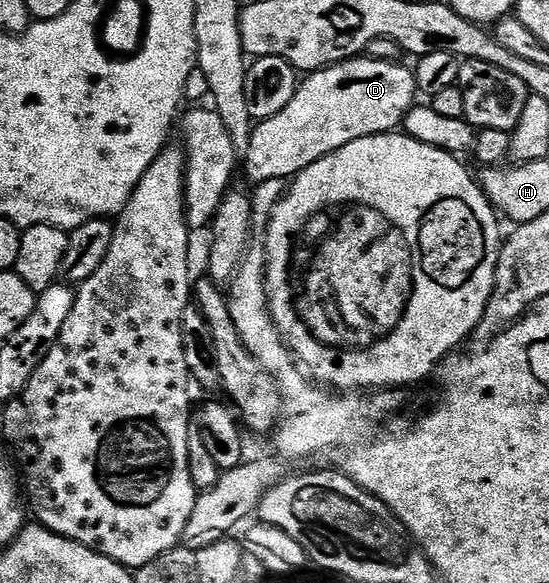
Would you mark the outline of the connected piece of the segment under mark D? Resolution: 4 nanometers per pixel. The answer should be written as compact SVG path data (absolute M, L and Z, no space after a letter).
M357 56L340 62L337 66L326 66L322 70L309 73L305 77L308 79L305 82L303 79L297 85L294 100L290 100L290 104L286 104L286 108L282 108L278 116L270 116L253 125L250 144L242 156L242 174L244 170L252 184L269 182L275 178L291 180L310 168L310 164L322 160L322 156L354 140L395 131L418 102L415 73L409 67L407 70L400 65L399 61L383 62L377 58Z

